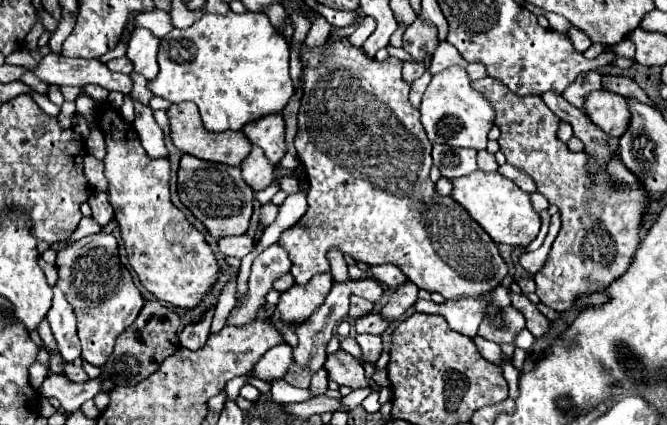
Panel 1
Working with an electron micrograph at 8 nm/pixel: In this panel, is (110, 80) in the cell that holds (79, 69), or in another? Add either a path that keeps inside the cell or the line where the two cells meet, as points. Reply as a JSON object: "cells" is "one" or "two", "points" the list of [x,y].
{"cells":"one","points":[[94,75]]}

